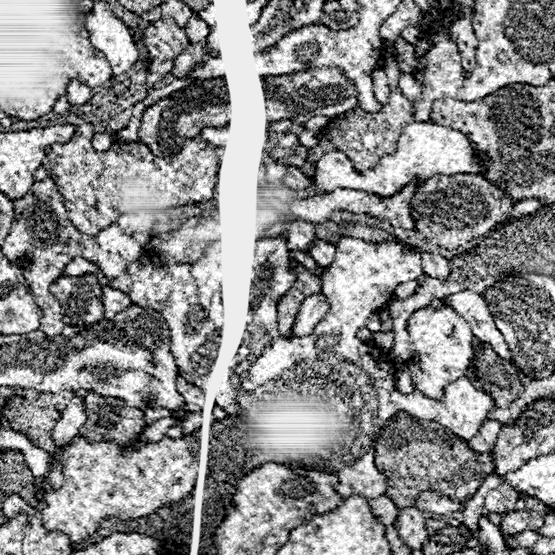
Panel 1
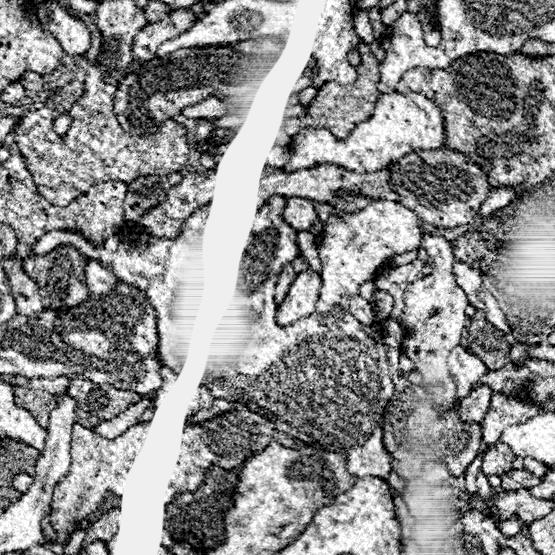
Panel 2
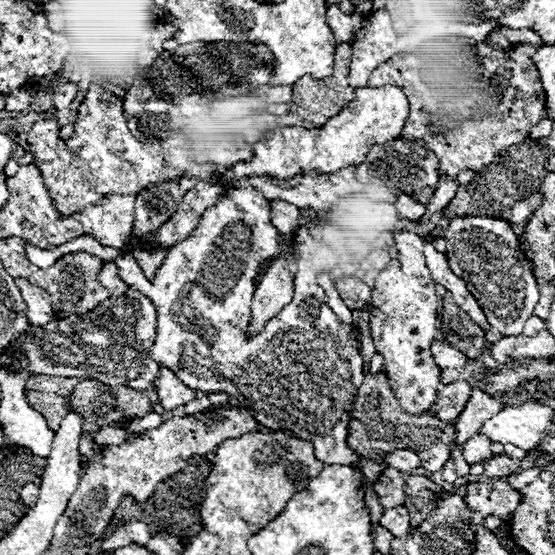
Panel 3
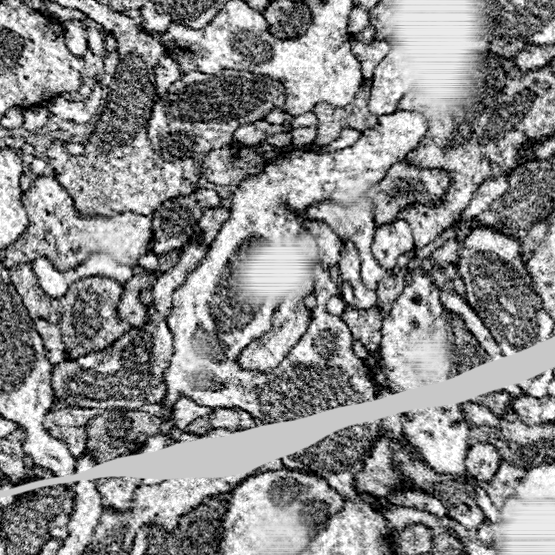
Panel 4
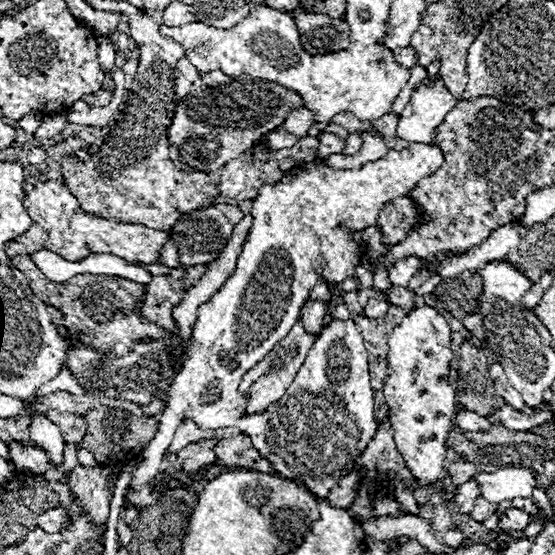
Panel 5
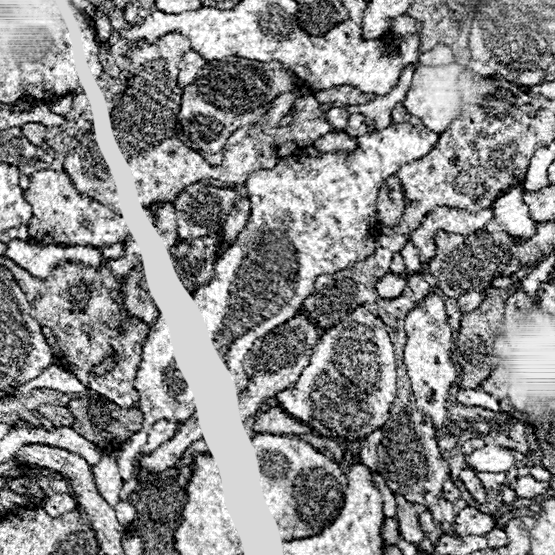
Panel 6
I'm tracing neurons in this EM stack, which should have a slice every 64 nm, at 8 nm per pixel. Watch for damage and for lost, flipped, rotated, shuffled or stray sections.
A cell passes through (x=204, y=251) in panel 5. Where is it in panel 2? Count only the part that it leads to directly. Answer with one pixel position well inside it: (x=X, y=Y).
(x=145, y=192)

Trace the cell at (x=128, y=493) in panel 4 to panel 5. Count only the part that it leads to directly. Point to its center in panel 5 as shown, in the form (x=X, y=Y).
(x=90, y=490)

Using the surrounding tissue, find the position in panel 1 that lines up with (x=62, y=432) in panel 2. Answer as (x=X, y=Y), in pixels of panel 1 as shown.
(x=62, y=452)

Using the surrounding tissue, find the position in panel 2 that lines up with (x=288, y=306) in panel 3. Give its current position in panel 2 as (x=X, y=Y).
(x=314, y=318)

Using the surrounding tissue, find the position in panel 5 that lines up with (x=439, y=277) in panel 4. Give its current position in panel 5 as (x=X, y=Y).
(x=453, y=305)

